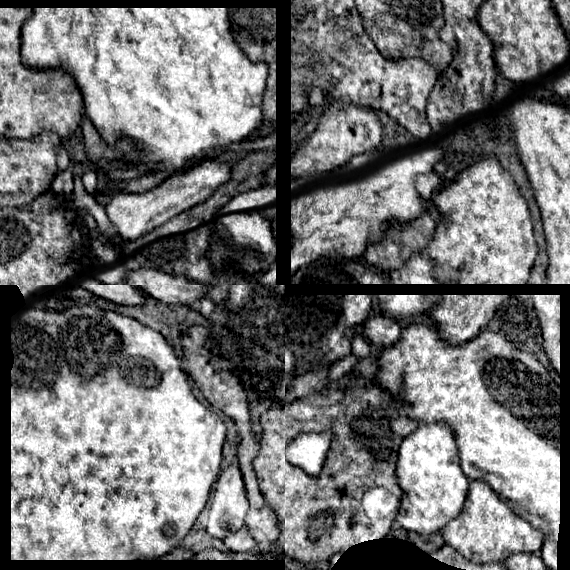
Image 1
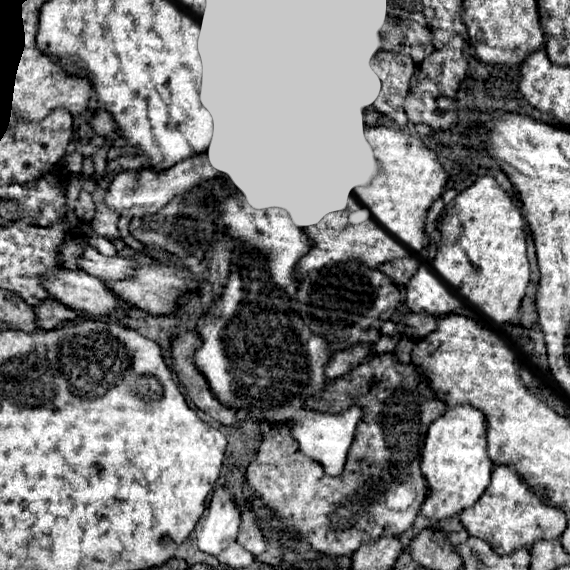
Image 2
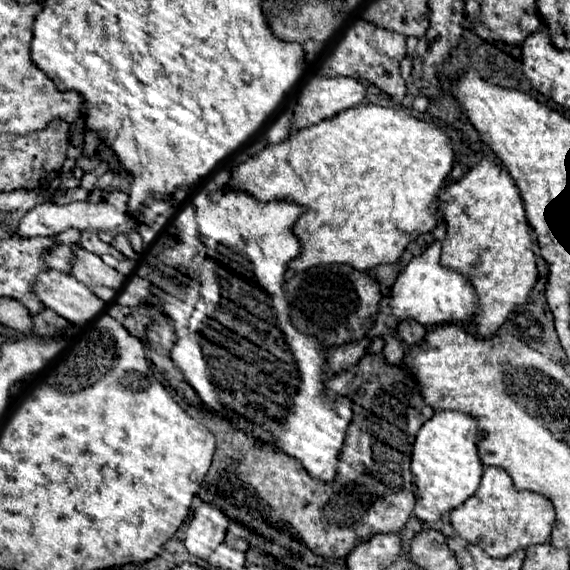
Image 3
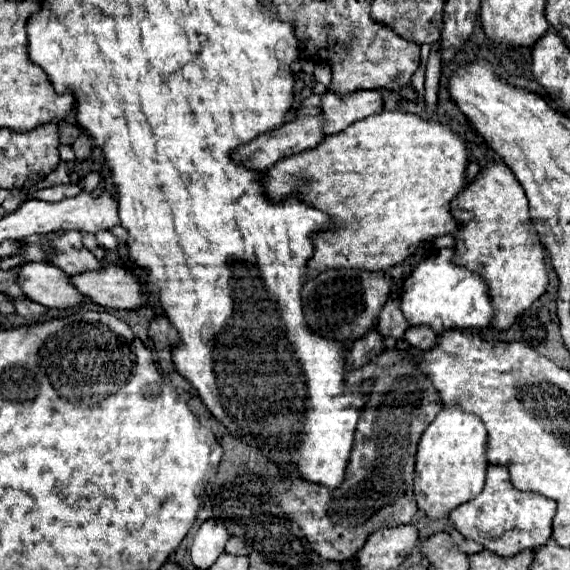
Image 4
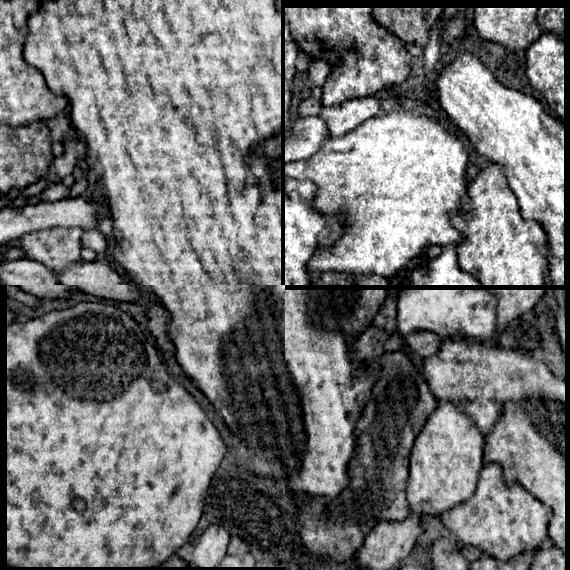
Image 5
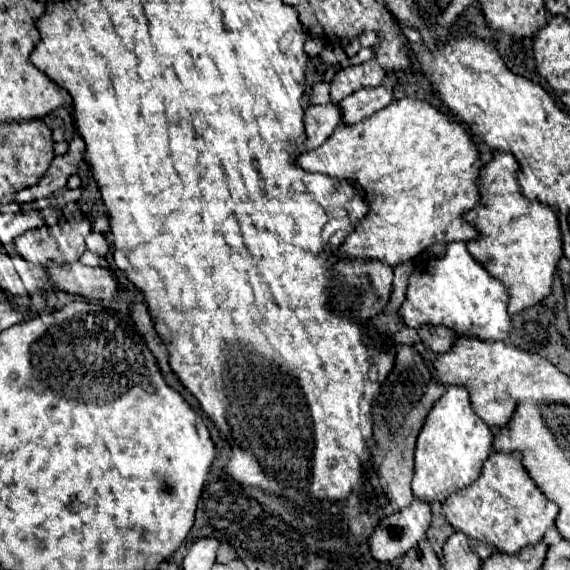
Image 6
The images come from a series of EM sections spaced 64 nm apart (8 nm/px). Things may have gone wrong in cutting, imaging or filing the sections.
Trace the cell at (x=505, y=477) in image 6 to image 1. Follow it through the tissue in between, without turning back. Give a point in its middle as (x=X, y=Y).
(x=487, y=531)

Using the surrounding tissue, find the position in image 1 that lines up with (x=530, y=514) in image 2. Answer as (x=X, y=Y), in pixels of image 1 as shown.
(x=509, y=525)

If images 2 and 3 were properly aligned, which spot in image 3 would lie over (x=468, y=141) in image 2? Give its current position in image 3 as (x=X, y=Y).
(x=466, y=126)

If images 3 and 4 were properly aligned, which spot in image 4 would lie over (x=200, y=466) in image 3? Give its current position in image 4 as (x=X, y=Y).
(x=208, y=473)

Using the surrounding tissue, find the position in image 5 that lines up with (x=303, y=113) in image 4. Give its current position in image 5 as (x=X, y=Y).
(x=296, y=121)

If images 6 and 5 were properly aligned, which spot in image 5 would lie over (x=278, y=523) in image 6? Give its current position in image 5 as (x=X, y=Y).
(x=284, y=519)

